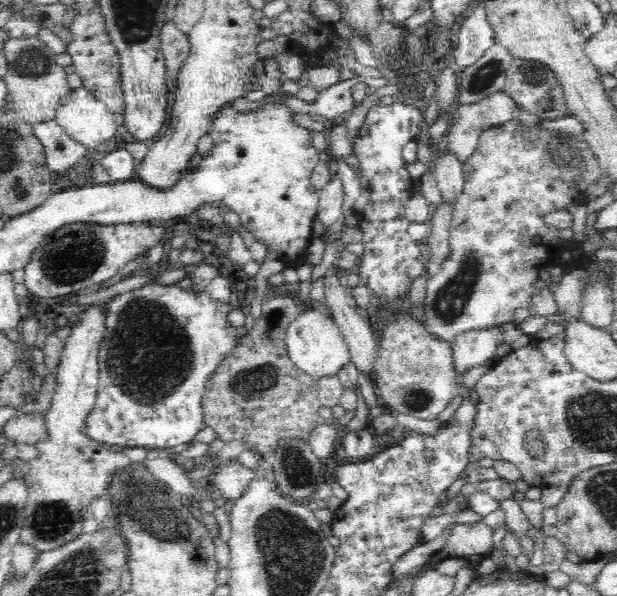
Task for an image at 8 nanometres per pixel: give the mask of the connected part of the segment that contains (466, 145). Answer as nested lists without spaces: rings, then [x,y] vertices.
[[[503,90],[476,102],[476,104],[466,104],[466,106],[455,105],[456,109],[452,111],[450,128],[446,132],[446,148],[457,162],[464,164],[478,146],[479,138],[482,132],[490,127],[498,126],[508,122],[517,113],[517,104]]]

